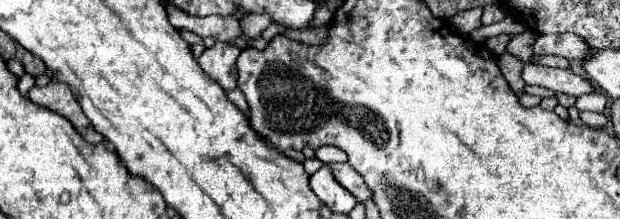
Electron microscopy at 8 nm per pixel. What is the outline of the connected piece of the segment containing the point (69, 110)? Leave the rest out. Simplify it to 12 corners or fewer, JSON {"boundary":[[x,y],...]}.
{"boundary":[[52,79],[28,99],[66,117],[88,143],[104,141],[68,85]]}

